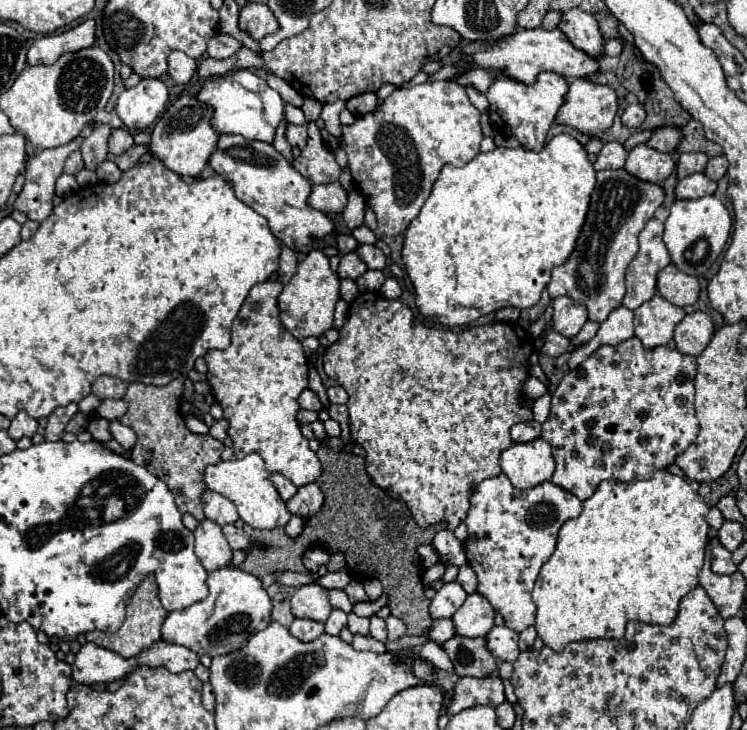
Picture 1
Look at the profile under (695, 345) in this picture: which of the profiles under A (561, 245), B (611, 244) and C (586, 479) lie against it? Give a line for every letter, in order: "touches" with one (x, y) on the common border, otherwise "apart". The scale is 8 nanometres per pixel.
A: apart
B: apart
C: touches (685, 353)

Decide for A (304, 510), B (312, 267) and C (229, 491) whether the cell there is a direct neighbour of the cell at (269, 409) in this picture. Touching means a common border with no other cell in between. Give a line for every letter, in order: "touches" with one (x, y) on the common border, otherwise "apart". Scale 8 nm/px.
A: touches (306, 484)
B: touches (280, 318)
C: touches (260, 457)

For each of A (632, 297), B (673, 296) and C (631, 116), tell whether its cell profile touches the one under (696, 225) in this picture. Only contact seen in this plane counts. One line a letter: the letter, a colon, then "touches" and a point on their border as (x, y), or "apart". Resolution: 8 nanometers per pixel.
A: touches (665, 245)
B: touches (680, 269)
C: apart

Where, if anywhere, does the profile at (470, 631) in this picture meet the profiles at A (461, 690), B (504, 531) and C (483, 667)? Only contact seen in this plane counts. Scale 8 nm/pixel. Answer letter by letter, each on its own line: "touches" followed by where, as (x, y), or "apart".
A: apart
B: touches (487, 600)
C: touches (469, 637)

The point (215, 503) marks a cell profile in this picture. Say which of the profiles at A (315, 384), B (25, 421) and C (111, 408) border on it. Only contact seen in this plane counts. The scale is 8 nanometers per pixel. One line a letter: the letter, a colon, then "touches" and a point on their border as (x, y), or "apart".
A: apart
B: apart
C: apart

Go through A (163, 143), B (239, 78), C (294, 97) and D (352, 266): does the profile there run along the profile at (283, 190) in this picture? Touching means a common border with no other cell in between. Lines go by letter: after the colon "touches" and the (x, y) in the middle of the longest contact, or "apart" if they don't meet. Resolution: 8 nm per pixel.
A: touches (214, 149)
B: touches (246, 138)
C: apart
D: apart

